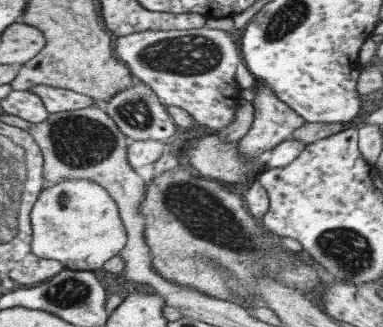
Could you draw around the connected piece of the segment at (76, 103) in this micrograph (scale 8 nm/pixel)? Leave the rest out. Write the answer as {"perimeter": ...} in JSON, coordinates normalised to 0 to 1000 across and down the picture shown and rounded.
{"perimeter":[[[94,260],[81,266],[78,281],[89,287],[99,287],[104,300],[110,300],[110,312],[115,330],[125,339],[125,349],[136,346],[154,346],[154,343],[178,343],[178,339],[196,339],[196,336],[214,336],[240,321],[258,321],[266,324],[264,315],[251,312],[251,306],[240,303],[230,291],[214,291],[188,278],[183,272],[167,272],[162,266],[131,266],[131,260]]]}

